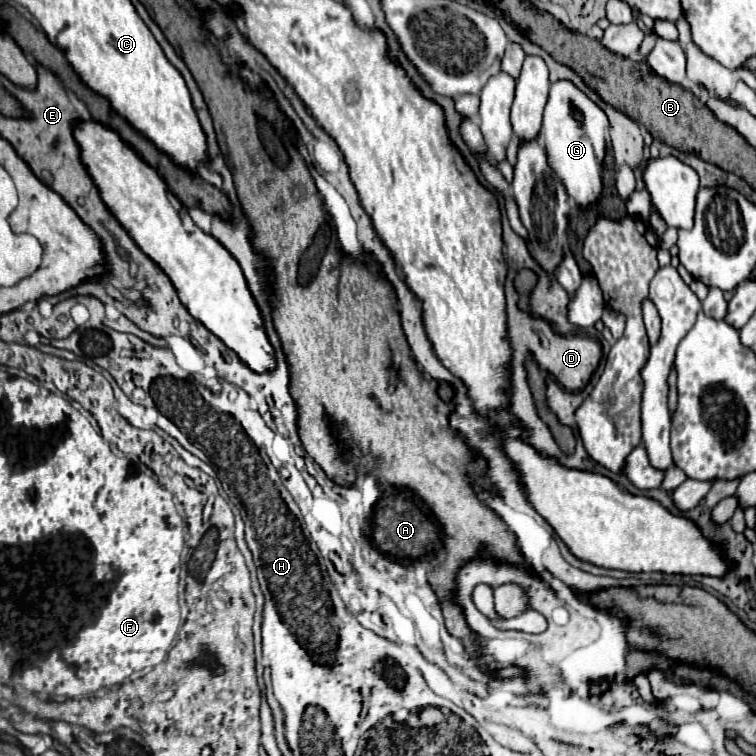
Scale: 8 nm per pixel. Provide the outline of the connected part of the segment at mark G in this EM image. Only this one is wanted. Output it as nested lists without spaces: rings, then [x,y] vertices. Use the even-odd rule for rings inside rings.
[[[570,80],[550,84],[550,98],[544,108],[544,124],[540,136],[544,140],[554,172],[562,176],[566,192],[580,204],[588,206],[602,192],[602,160],[611,143],[606,114]]]

